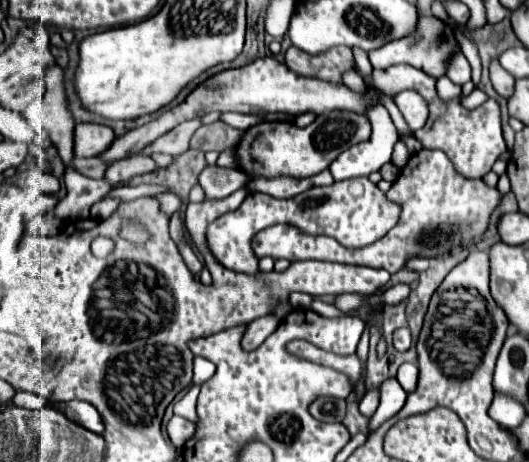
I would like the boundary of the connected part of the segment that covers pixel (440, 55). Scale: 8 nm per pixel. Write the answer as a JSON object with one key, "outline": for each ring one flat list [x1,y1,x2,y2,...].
{"outline":[[422,16,414,36,394,40,394,42,386,44,384,48,368,52,368,56,370,56,370,62,374,68,388,68,394,64,410,64,410,66,426,72,432,78,440,78,446,74,446,64,448,64,454,48,458,48,458,42,454,40,452,28,434,16]]}

